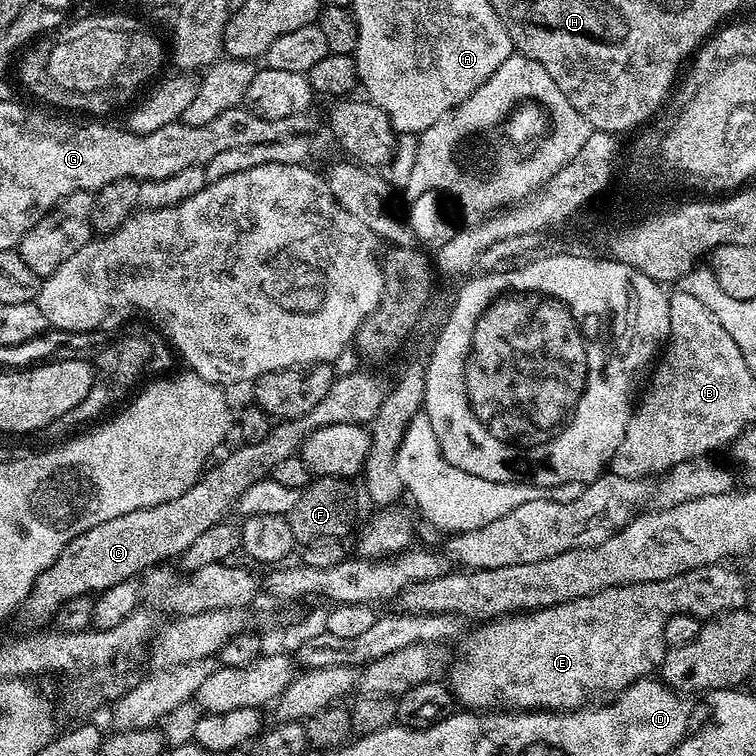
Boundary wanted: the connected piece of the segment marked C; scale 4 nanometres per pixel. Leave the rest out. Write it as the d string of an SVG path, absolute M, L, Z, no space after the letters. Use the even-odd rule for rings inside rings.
M365 370L337 376L335 382L330 386L326 398L322 398L322 402L318 402L318 406L314 406L314 410L310 410L310 414L306 414L300 420L282 420L273 423L270 434L266 434L266 438L262 438L262 442L241 443L239 446L233 447L230 458L226 458L226 462L212 464L200 479L191 484L178 498L174 498L170 502L162 502L158 506L130 510L130 514L118 514L118 518L110 518L110 522L102 522L99 526L94 526L90 530L78 534L61 550L56 561L46 570L42 570L42 574L38 574L30 594L24 599L22 612L28 615L32 626L47 625L44 623L47 620L49 623L60 606L70 598L92 596L105 592L110 586L118 586L118 582L136 580L141 574L157 567L161 562L168 562L171 556L183 557L184 551L198 538L198 534L205 533L206 530L210 530L210 526L221 523L227 517L224 515L228 510L230 512L233 509L241 493L246 490L246 486L254 486L254 482L269 479L274 466L278 466L278 462L297 455L301 444L309 433L315 431L316 428L330 426L331 423L367 425L378 414L389 389L388 384L384 385L382 377L375 376L372 372L365 372Z

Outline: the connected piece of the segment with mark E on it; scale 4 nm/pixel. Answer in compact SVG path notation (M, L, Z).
M723 563L718 564L709 564L706 568L695 568L689 572L683 572L680 576L675 576L674 578L666 578L665 580L659 580L658 582L650 582L649 584L627 584L626 586L618 586L617 588L611 588L610 590L602 590L598 594L590 594L586 598L574 598L574 602L562 602L558 606L550 606L549 608L542 608L539 612L521 612L519 614L509 614L507 616L501 616L494 620L489 620L487 622L481 623L479 626L476 626L476 629L472 633L469 631L468 636L468 645L464 648L464 653L458 658L453 659L450 665L450 671L447 673L446 680L452 689L452 695L455 696L457 705L464 710L543 710L546 712L570 712L578 708L585 707L589 702L595 701L592 700L595 696L604 696L600 698L608 698L613 694L619 694L624 691L625 688L628 688L636 680L643 680L645 678L651 677L653 673L659 669L660 663L664 660L664 654L666 651L666 645L664 642L664 631L666 630L666 622L674 614L690 614L691 616L696 617L697 620L704 622L709 618L715 618L717 616L723 616L724 613L730 612L733 610L744 610L749 607L748 604L748 584L744 581L744 576L740 572L735 572L734 569L728 568L732 566L725 566Z

